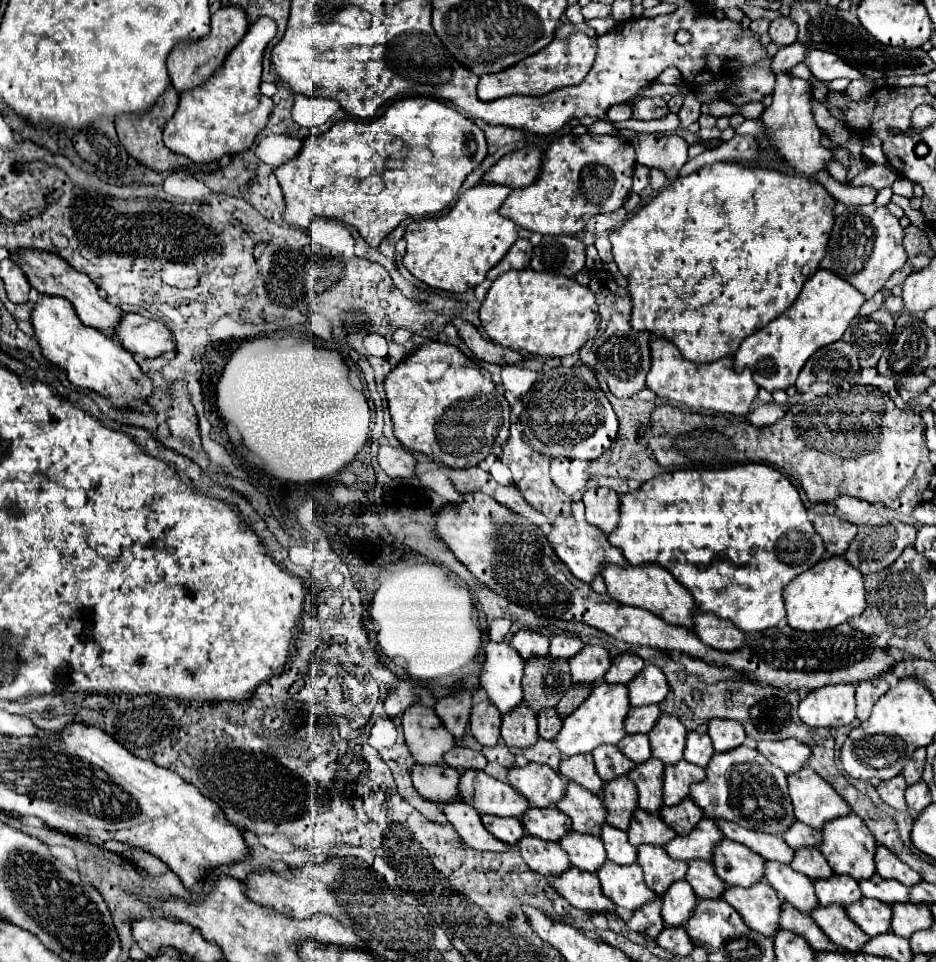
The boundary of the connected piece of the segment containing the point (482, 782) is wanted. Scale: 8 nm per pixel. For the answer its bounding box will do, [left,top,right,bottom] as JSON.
[459,769,529,817]

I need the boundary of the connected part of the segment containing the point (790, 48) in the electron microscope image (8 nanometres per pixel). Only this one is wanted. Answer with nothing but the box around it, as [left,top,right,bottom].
[771,41,805,73]

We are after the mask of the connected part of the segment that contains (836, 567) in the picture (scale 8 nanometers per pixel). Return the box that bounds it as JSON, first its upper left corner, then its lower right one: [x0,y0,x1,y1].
[783,557,865,631]

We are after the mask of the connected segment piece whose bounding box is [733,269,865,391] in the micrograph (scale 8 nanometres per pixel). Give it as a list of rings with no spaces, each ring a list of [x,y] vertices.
[[[817,269],[817,273],[805,281],[799,297],[787,311],[783,311],[777,319],[773,319],[757,333],[749,335],[745,341],[741,341],[737,353],[733,355],[735,369],[743,371],[743,367],[749,367],[755,383],[767,391],[787,389],[795,385],[797,373],[801,371],[805,361],[819,347],[841,339],[863,303],[863,293],[853,289],[853,285],[841,281],[841,277],[837,277],[835,273]]]

